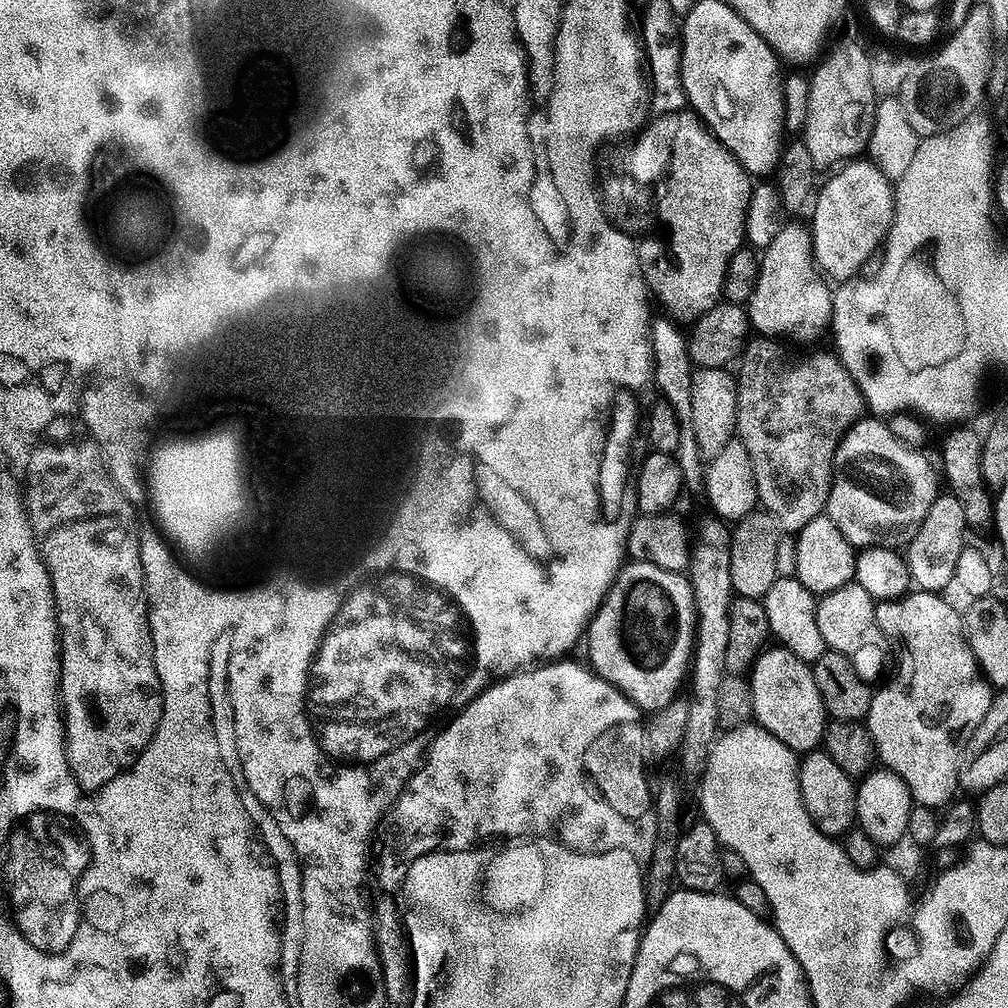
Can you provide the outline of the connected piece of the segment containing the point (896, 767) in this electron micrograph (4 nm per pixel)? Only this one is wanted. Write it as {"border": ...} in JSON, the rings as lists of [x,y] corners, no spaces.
{"border":[[[912,590],[897,600],[881,600],[877,603],[878,626],[889,641],[896,643],[897,640],[900,643],[904,653],[900,656],[900,669],[896,677],[885,688],[875,689],[866,717],[866,727],[876,743],[879,763],[906,782],[916,804],[925,804],[927,808],[937,810],[943,809],[956,796],[954,794],[960,788],[960,769],[966,763],[966,753],[994,697],[993,687],[976,665],[974,654],[964,637],[961,613],[956,613],[944,598],[935,592]]]}

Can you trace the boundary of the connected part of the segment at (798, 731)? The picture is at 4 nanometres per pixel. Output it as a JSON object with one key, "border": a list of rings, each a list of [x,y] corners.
{"border":[[[765,647],[750,669],[750,683],[755,723],[774,734],[774,738],[781,740],[794,753],[803,754],[821,747],[826,713],[818,686],[814,686],[812,669],[805,661],[799,660],[785,648]]]}

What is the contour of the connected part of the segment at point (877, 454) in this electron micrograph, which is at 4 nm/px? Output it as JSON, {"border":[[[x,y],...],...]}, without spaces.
{"border":[[[868,419],[857,420],[836,447],[836,457],[832,463],[832,489],[828,495],[826,514],[857,550],[874,546],[899,549],[907,545],[914,538],[918,526],[922,526],[922,518],[926,518],[930,506],[941,491],[942,480],[937,465],[933,461],[932,465],[920,453],[919,447],[894,438],[883,419]]]}

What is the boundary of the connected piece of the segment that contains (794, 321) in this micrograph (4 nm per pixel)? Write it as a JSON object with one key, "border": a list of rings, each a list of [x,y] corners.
{"border":[[[788,222],[778,230],[778,236],[762,249],[759,257],[760,269],[758,282],[754,286],[754,294],[750,294],[746,305],[748,322],[756,328],[761,337],[783,338],[792,340],[816,340],[820,335],[829,331],[832,322],[832,294],[833,289],[816,266],[816,259],[812,256],[812,234],[803,223]]]}

